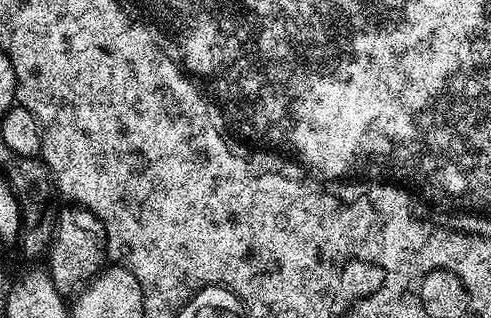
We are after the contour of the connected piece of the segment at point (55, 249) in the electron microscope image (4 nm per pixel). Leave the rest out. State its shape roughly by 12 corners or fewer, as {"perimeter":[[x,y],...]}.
{"perimeter":[[58,209],[45,256],[53,286],[78,294],[105,267],[103,223]]}

